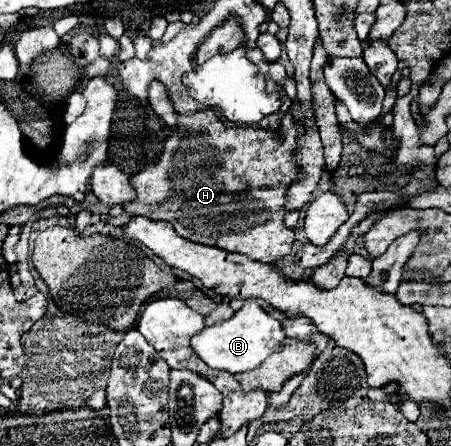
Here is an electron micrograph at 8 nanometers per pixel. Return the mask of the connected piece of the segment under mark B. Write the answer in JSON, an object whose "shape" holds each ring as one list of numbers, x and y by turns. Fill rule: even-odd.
{"shape":[[247,301,231,319,217,323,213,327,205,327,191,339,191,347,195,353,213,369,243,373,259,367,273,351,281,351,281,343,285,341,285,331,279,319,263,311,255,301]]}

